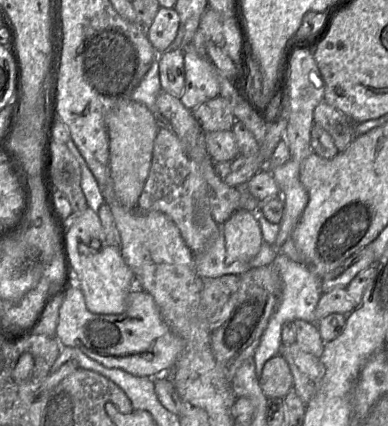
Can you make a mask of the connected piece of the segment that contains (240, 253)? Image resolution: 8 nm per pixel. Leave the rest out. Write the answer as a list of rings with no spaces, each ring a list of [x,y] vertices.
[[[236,211],[224,224],[223,233],[227,257],[249,262],[259,252],[262,232],[255,212]]]

